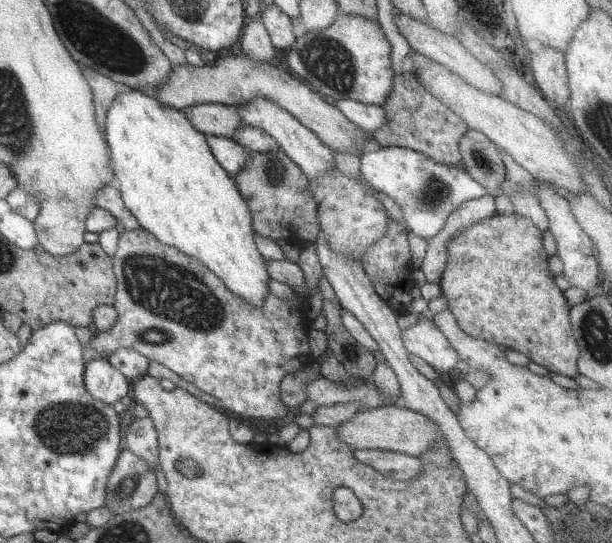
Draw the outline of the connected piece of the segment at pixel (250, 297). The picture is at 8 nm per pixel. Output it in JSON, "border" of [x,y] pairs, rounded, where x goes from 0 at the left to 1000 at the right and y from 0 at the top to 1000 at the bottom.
{"border":[[[212,162],[181,188],[172,217],[172,249],[180,274],[188,344],[208,387],[227,405],[230,422],[243,425],[260,446],[283,453],[294,466],[332,483],[387,549],[426,567],[440,541],[440,499],[430,470],[413,442],[410,389],[391,355],[386,333],[355,298],[338,265],[337,247],[319,239],[299,203],[270,195],[257,180]]]}

